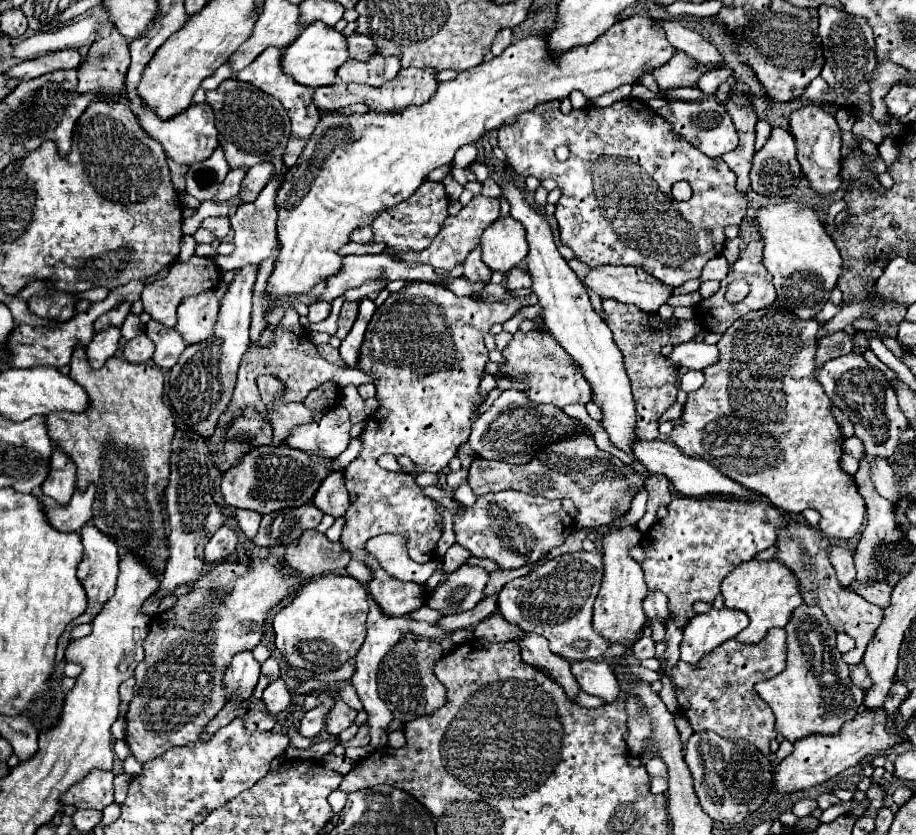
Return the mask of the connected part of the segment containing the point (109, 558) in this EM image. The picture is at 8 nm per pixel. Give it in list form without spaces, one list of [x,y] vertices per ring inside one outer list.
[[[83,526],[81,542],[83,542],[83,560],[77,568],[77,578],[87,592],[87,610],[79,618],[75,618],[67,630],[73,630],[75,626],[79,626],[83,622],[91,622],[101,612],[103,604],[115,592],[115,582],[117,582],[117,574],[119,574],[119,548],[113,538],[101,534],[95,526]]]

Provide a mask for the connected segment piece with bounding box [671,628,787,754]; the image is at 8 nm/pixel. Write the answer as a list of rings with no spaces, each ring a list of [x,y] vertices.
[[[771,628],[759,644],[741,644],[729,640],[715,648],[701,660],[699,668],[679,662],[671,674],[671,682],[693,730],[713,730],[723,738],[745,738],[755,744],[763,754],[769,754],[769,742],[775,740],[775,716],[771,708],[757,696],[755,684],[759,678],[773,678],[785,670],[787,634],[785,628]]]

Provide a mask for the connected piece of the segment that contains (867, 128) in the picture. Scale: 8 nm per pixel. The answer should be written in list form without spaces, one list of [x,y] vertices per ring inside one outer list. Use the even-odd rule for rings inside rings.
[[[859,116],[853,124],[853,146],[859,146],[861,140],[871,140],[873,144],[881,144],[881,140],[885,140],[883,134],[883,126],[877,124],[871,116]]]

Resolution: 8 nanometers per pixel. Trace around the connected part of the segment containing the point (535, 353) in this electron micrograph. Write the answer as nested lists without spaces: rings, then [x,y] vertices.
[[[515,332],[507,348],[503,350],[503,356],[507,362],[501,366],[503,374],[517,382],[531,384],[531,390],[527,390],[527,396],[535,404],[553,404],[557,408],[565,408],[569,404],[587,404],[589,402],[589,384],[585,384],[585,378],[573,368],[573,360],[569,360],[569,354],[553,340],[549,332]]]

